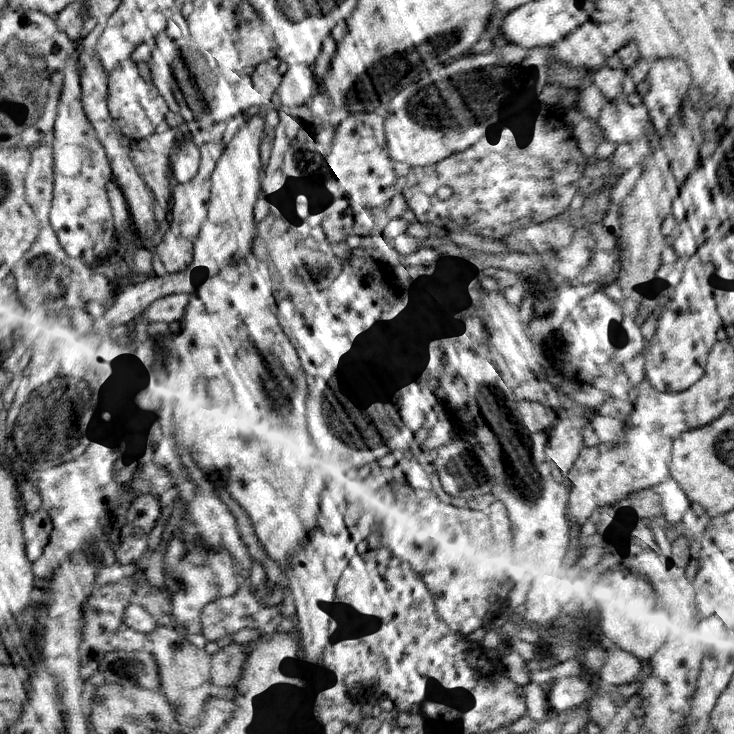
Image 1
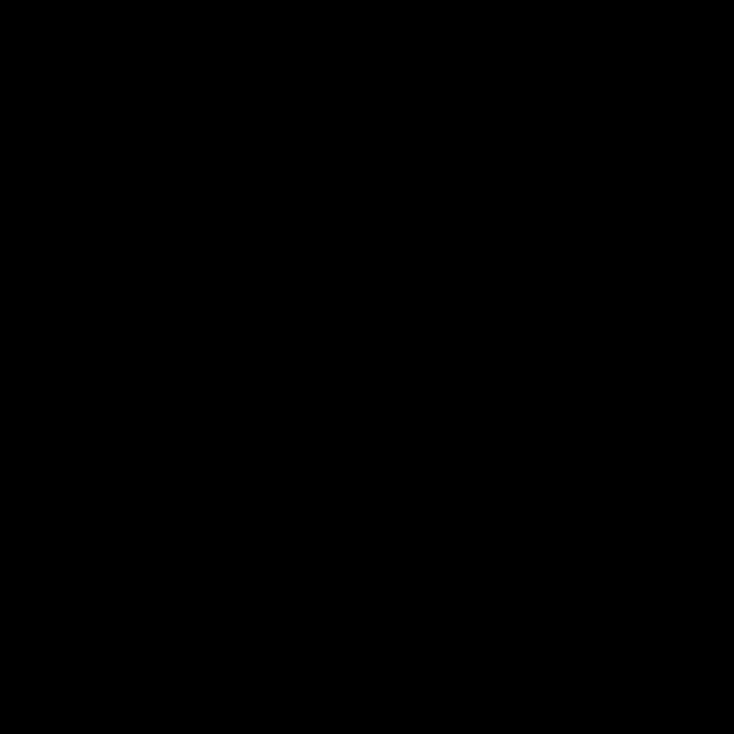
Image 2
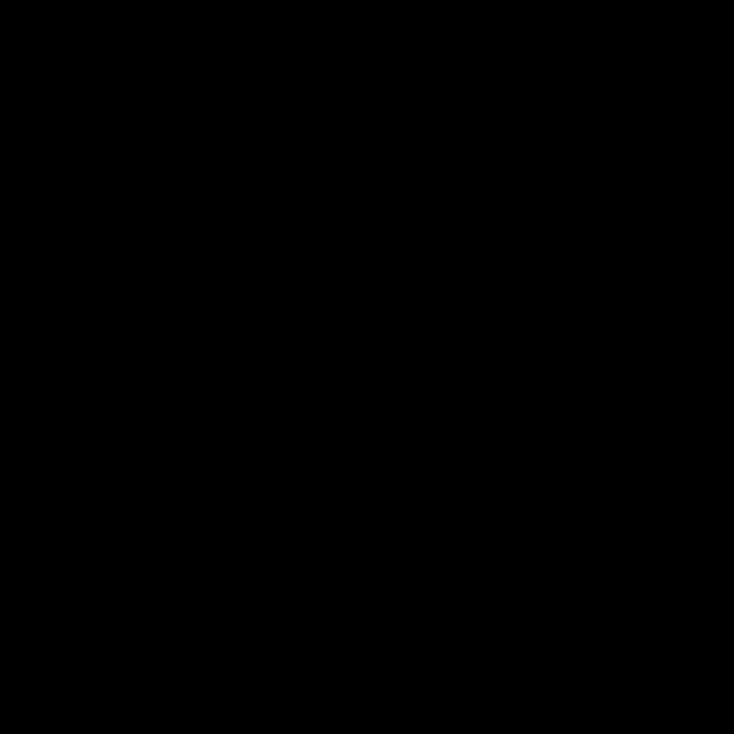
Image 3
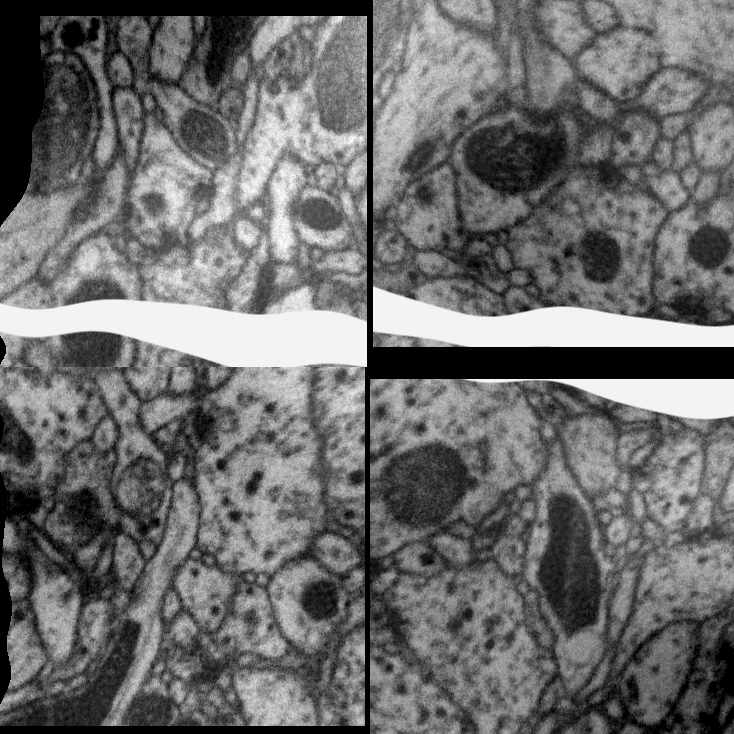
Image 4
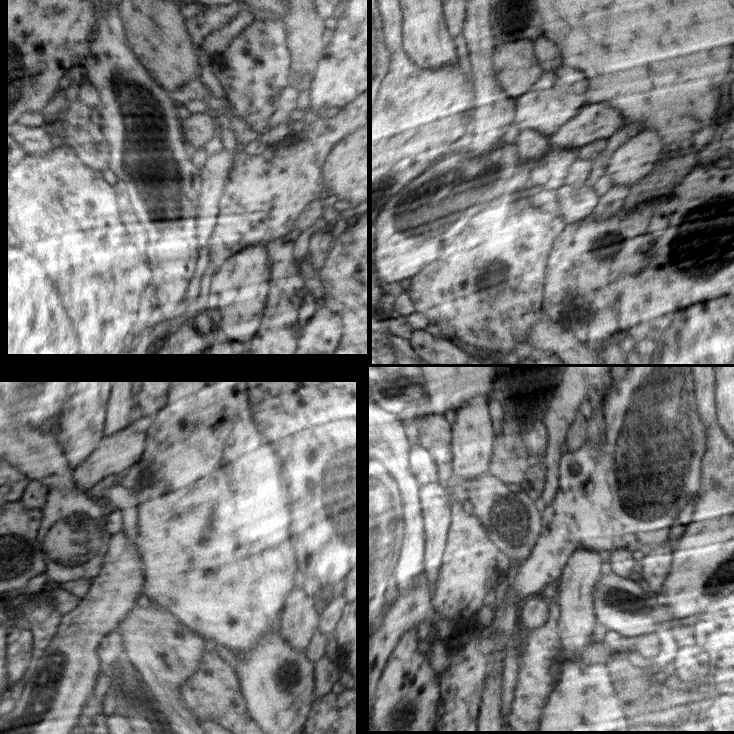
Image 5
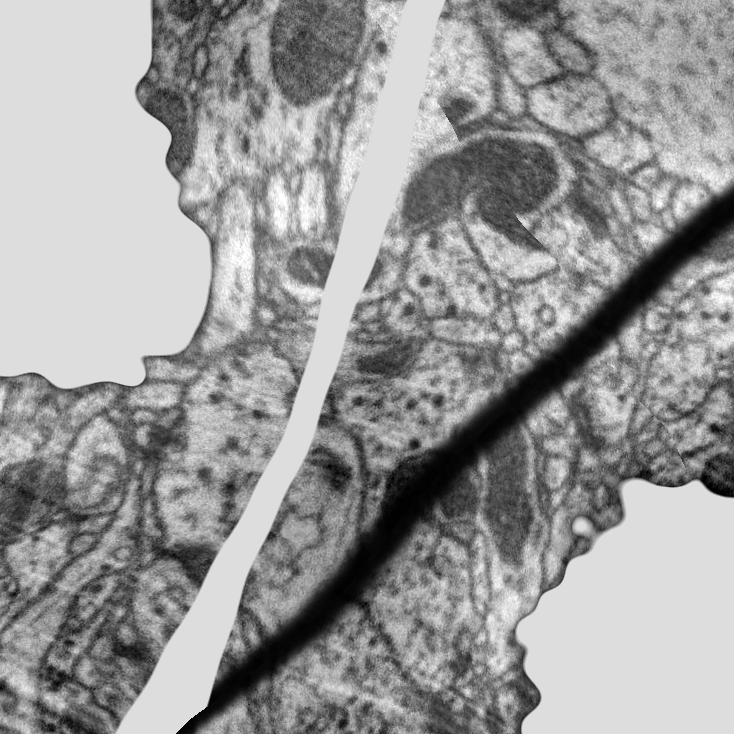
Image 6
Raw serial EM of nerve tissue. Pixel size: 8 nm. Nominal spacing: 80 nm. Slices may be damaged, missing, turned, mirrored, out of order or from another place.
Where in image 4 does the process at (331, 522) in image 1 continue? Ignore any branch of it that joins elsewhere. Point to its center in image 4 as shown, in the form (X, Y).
(339, 557)

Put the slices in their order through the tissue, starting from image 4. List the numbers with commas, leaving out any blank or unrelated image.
4, 5, 6, 1

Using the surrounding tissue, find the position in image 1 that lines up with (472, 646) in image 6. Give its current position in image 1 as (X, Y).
(510, 591)

